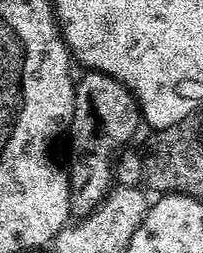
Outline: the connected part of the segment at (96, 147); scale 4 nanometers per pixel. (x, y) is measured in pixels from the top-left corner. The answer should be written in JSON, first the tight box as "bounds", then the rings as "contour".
{"bounds":[68,70,140,216],"contour":[[[83,70],[77,76],[74,84],[74,112],[68,128],[70,139],[70,163],[68,174],[70,177],[70,210],[75,216],[91,215],[102,203],[112,186],[112,160],[115,158],[117,147],[122,147],[138,131],[140,127],[140,112],[138,103],[126,86],[112,77],[99,71]]]}

